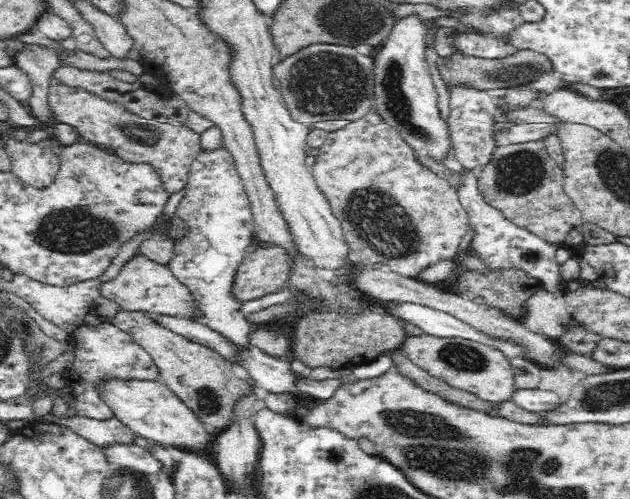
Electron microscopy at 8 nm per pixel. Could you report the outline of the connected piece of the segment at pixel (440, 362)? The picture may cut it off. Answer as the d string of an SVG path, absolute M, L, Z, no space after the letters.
M424 332L408 336L400 348L401 353L418 368L441 379L452 387L477 395L487 402L510 400L515 387L515 373L509 359L494 345L484 345L461 337L436 337Z

